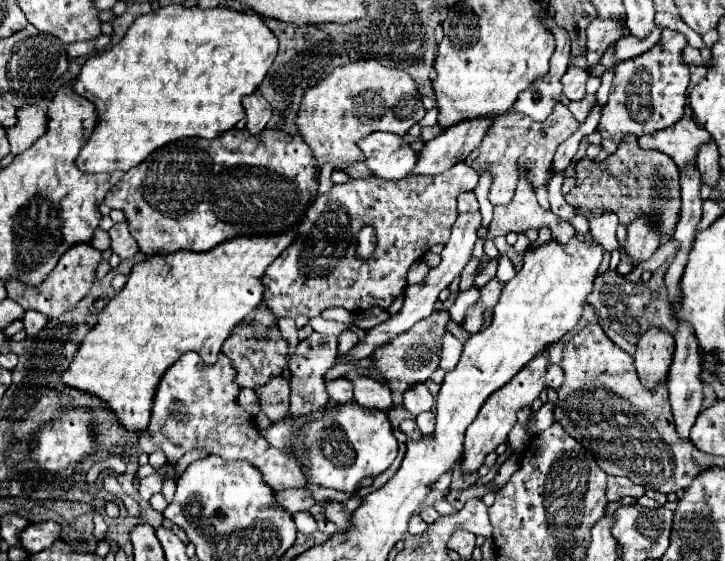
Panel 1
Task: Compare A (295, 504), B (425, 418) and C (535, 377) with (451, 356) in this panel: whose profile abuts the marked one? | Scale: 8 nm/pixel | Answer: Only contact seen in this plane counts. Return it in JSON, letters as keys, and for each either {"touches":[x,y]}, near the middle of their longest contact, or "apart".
{"A":"apart","B":"apart","C":"apart"}

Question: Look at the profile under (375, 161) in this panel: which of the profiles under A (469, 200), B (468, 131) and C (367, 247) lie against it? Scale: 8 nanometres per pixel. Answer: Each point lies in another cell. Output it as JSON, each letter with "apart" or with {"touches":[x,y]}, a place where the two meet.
{"A":"apart","B":{"touches":[415,164]},"C":"apart"}

